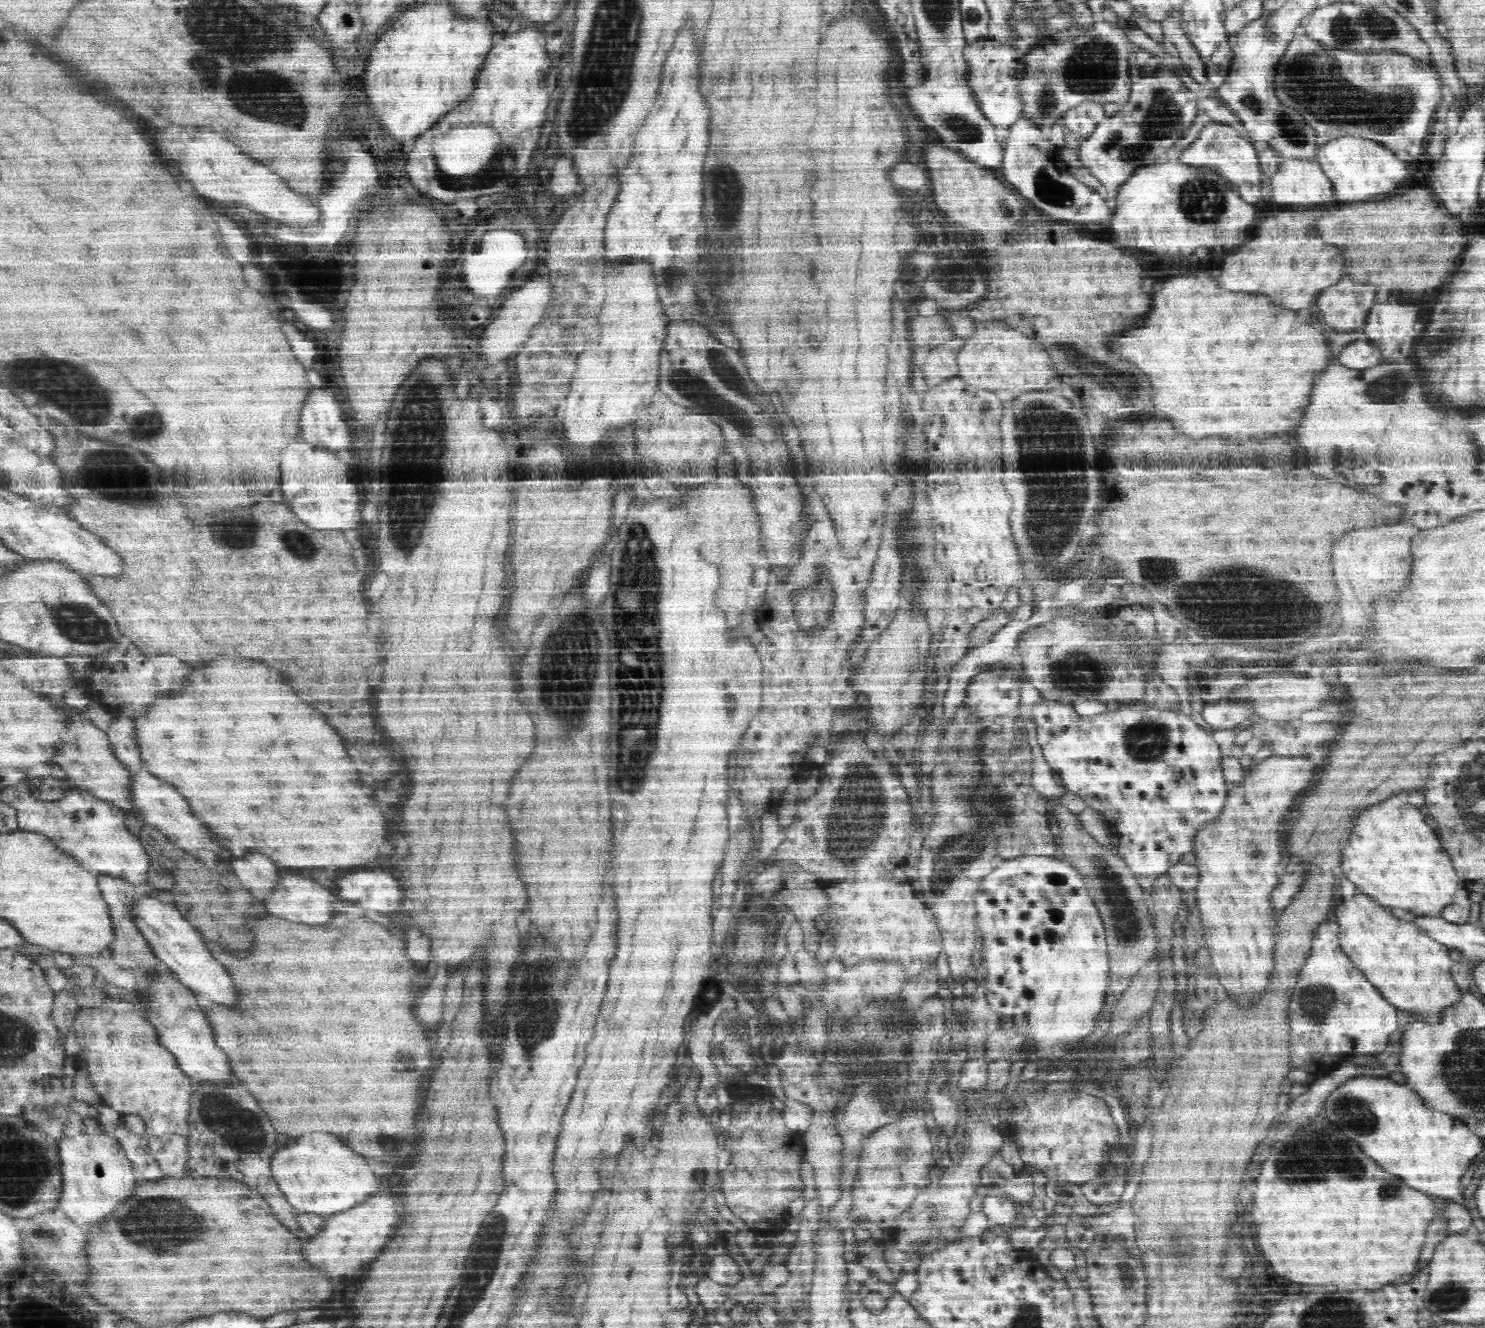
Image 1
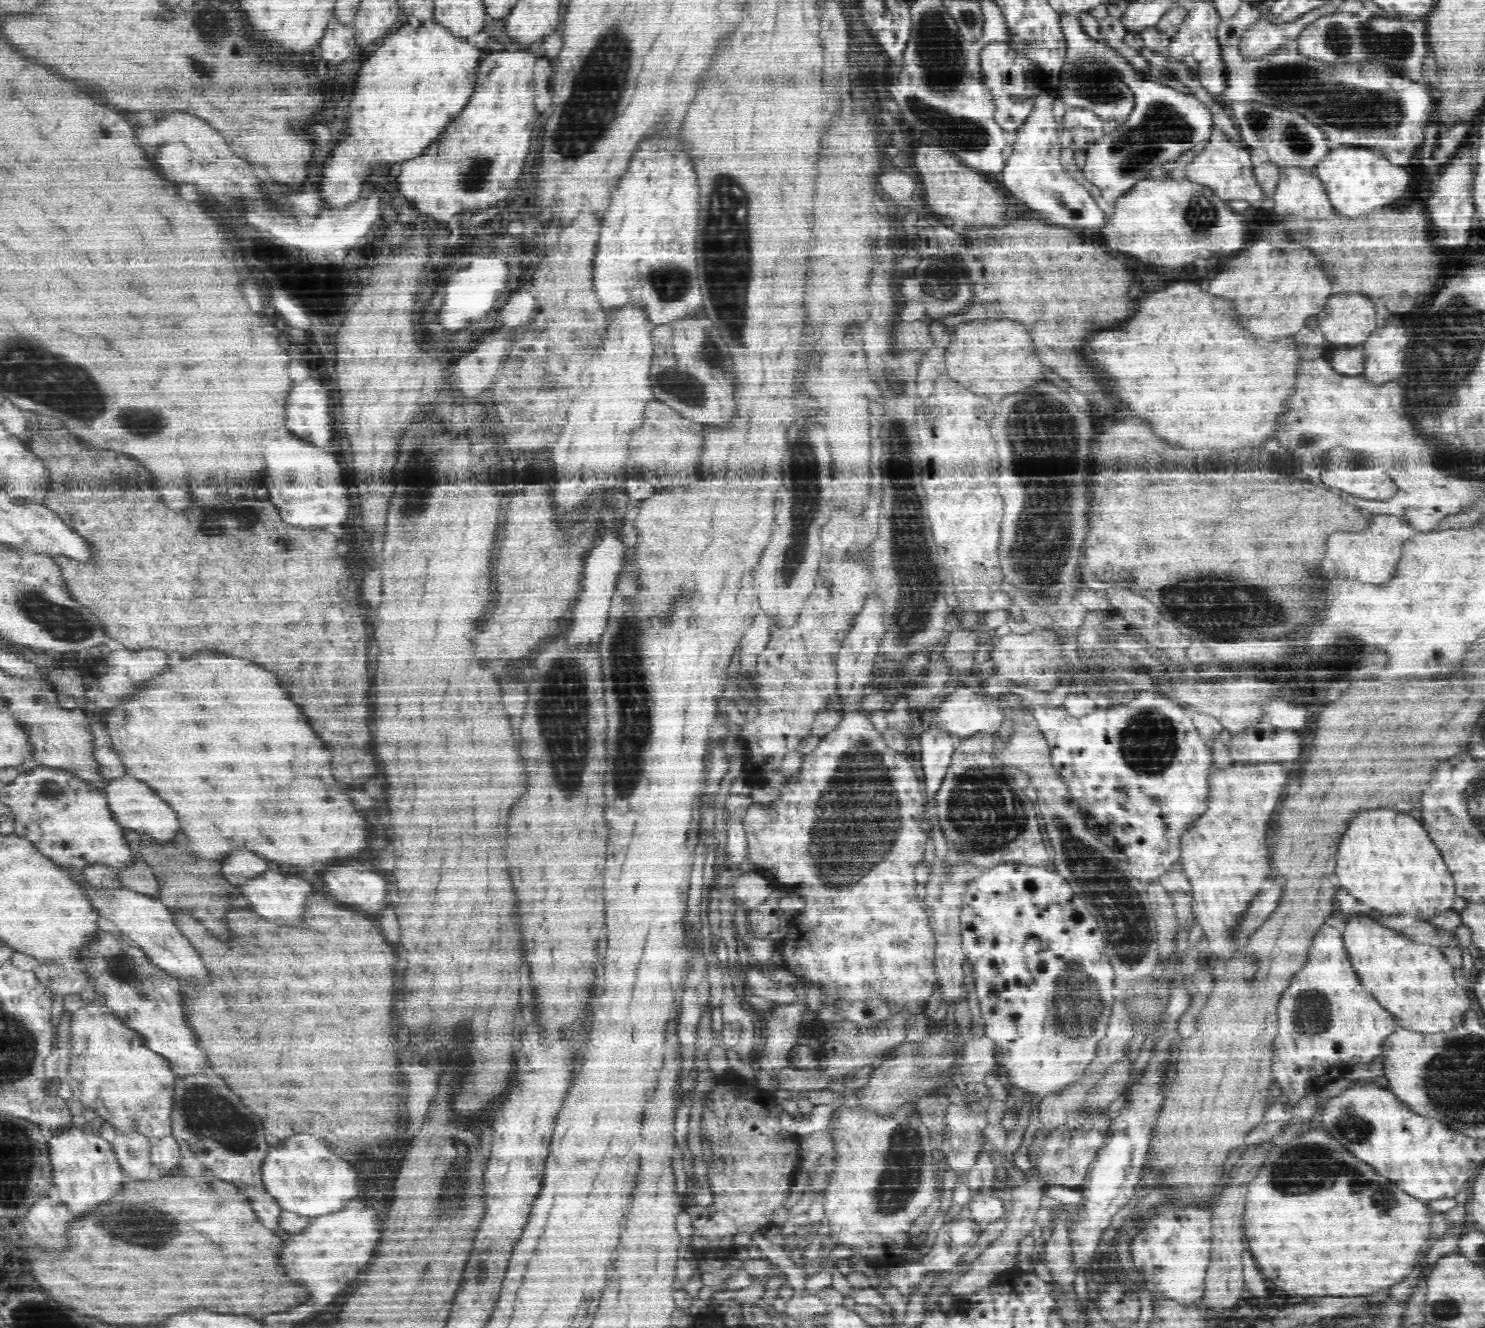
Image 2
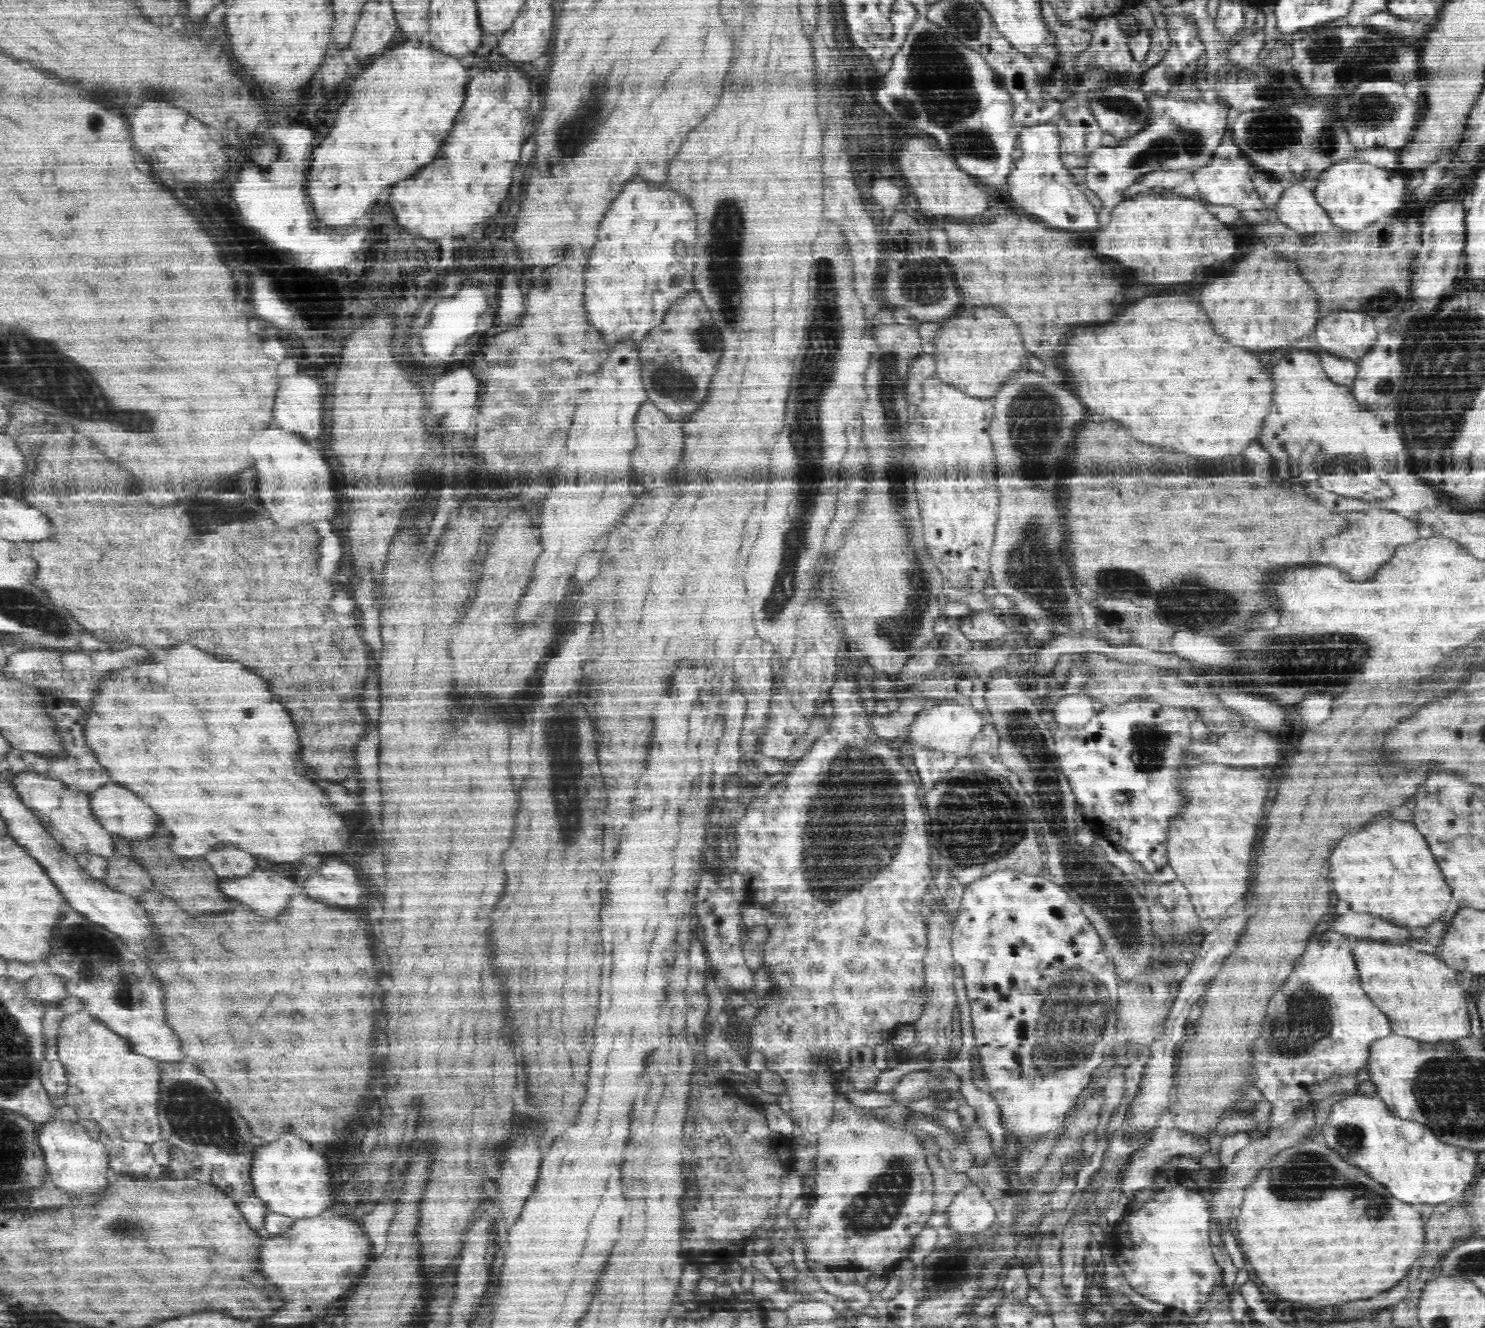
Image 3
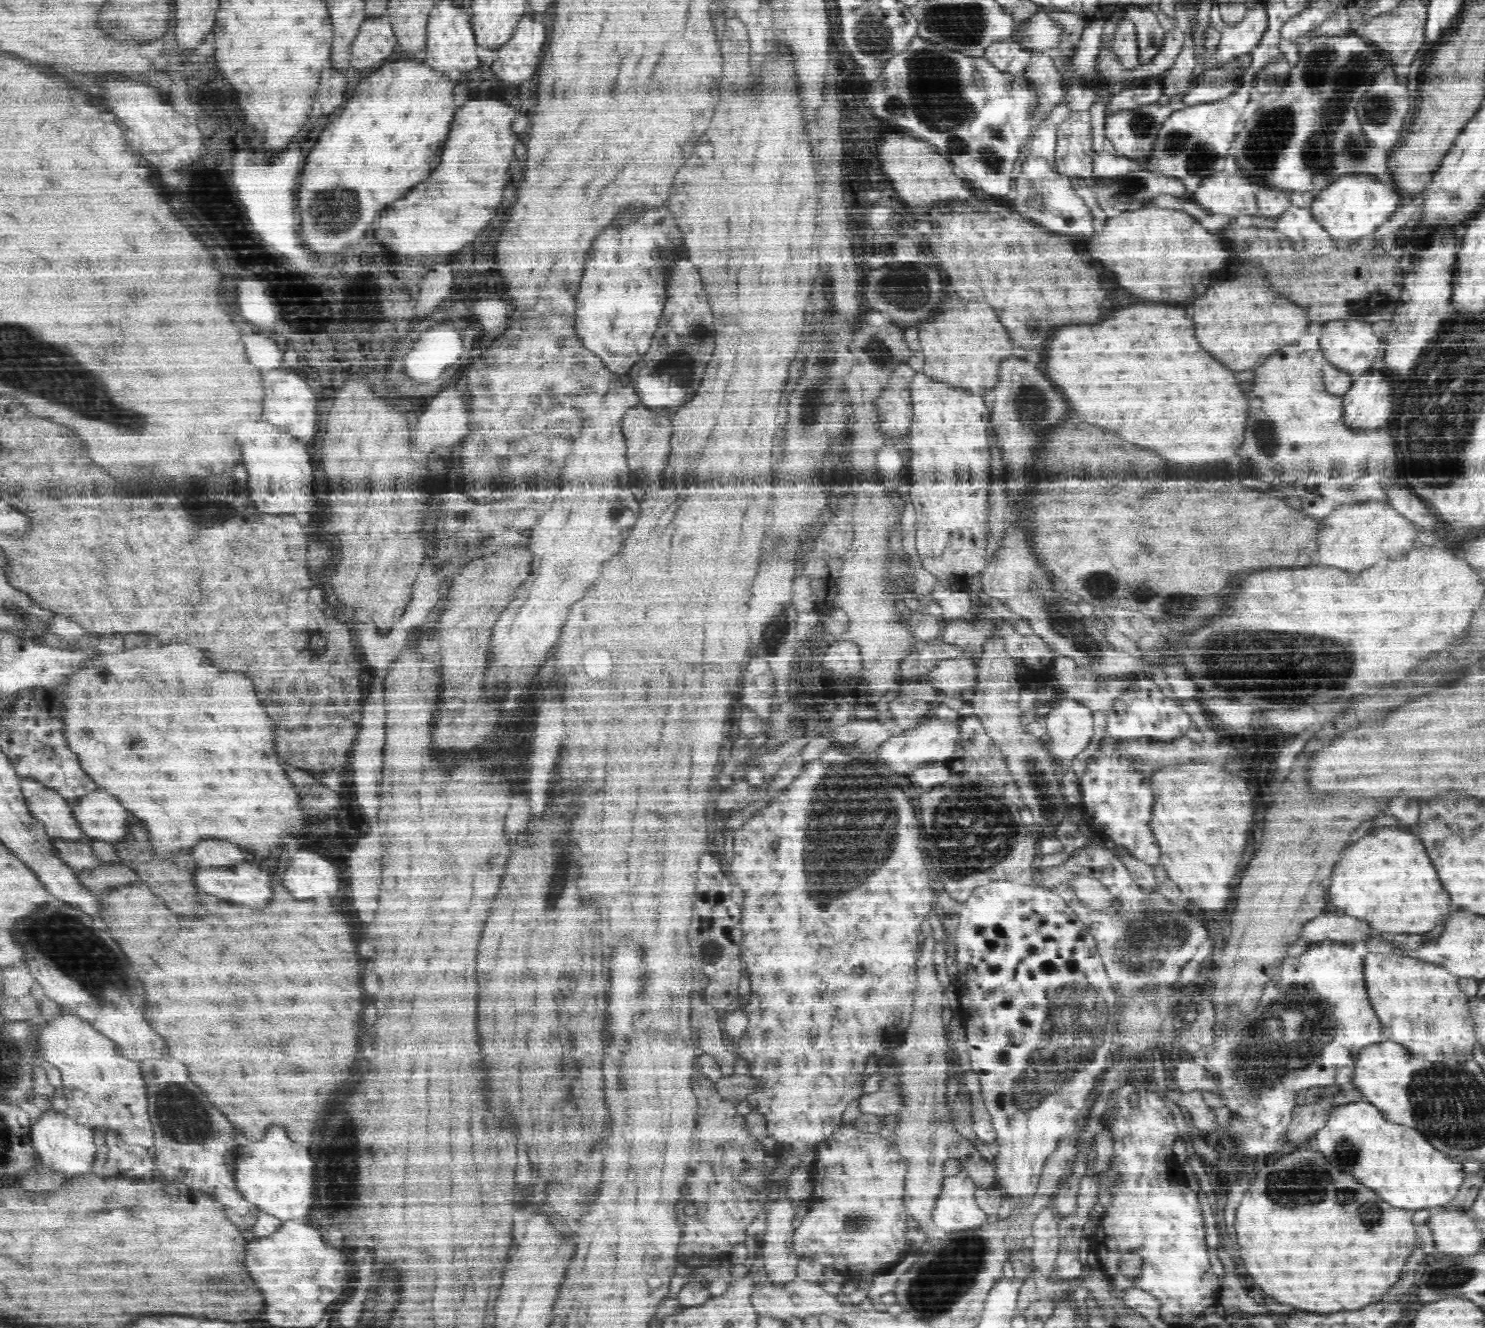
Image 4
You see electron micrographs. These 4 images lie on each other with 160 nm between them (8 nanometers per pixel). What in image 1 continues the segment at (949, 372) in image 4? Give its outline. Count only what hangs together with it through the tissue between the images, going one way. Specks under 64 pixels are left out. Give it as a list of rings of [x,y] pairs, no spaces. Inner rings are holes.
[[[998,321],[986,323],[974,331],[974,336],[967,338],[966,346],[959,352],[958,360],[960,377],[968,384],[994,391],[1006,404],[1034,390],[1058,392],[1058,386],[1062,384],[1060,376],[1050,368],[1052,360],[1048,352],[1038,342]]]

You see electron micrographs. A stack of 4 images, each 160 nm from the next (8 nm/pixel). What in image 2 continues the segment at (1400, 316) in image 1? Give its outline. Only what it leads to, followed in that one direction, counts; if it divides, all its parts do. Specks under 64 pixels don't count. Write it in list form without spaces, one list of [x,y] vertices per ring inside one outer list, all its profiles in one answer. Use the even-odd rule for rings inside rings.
[[[1391,313],[1386,322],[1376,326],[1362,343],[1366,357],[1364,373],[1369,380],[1388,382],[1398,378],[1405,371],[1408,344],[1408,330],[1402,318]]]

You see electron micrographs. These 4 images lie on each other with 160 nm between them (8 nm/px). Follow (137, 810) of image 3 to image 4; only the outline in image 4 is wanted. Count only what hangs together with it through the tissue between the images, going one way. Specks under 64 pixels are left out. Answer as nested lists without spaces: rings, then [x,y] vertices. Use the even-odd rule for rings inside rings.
[[[96,790],[75,801],[75,815],[86,834],[95,840],[117,842],[130,834],[132,812],[106,790]]]

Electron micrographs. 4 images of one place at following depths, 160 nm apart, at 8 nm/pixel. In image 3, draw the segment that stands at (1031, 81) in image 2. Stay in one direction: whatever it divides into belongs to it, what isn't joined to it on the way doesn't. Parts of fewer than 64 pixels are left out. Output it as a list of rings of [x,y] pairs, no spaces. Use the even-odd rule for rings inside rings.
[[[1004,36],[998,38],[989,37],[982,45],[979,53],[986,62],[994,69],[998,79],[1002,82],[1005,90],[1008,90],[1014,110],[1012,112],[1012,124],[1014,126],[1030,126],[1038,122],[1050,120],[1058,110],[1061,110],[1060,102],[1067,100],[1068,93],[1063,91],[1062,69],[1056,63],[1046,63],[1040,59],[1028,59],[1014,48],[1010,47]],[[1044,86],[1044,94],[1042,94]]]

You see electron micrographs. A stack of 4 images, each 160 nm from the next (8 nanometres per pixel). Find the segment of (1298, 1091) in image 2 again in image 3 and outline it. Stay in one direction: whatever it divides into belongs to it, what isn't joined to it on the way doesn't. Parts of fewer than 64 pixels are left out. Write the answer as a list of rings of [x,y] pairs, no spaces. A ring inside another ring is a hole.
[[[1331,928],[1313,936],[1290,980],[1286,980],[1282,990],[1270,1000],[1264,1036],[1256,1044],[1255,1062],[1258,1077],[1255,1086],[1273,1104],[1268,1127],[1275,1128],[1293,1119],[1298,1113],[1303,1113],[1307,1107],[1308,1094],[1314,1088],[1314,1084],[1328,1080],[1330,1072],[1354,1075],[1365,1068],[1370,1058],[1372,1044],[1392,1032],[1390,1018],[1386,1018],[1386,1014],[1378,1010],[1378,1006],[1360,986],[1351,940],[1351,935],[1342,934]]]

